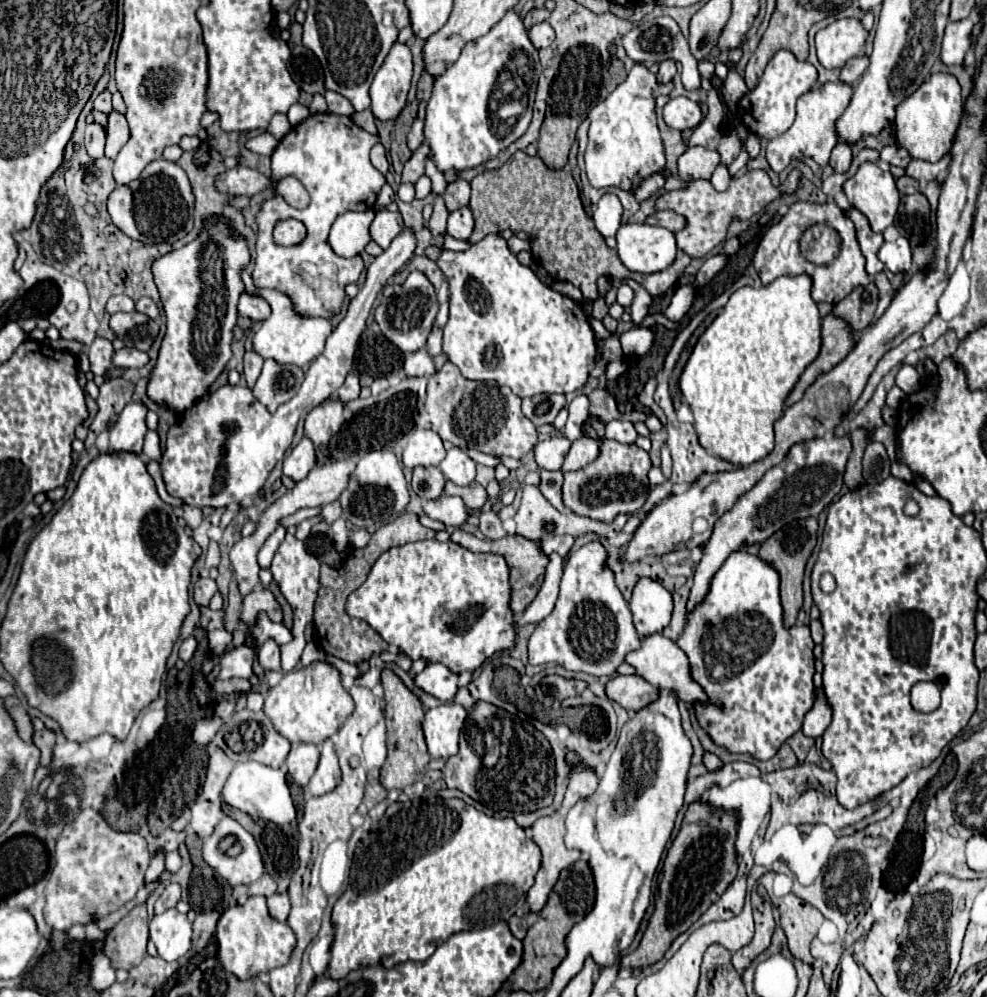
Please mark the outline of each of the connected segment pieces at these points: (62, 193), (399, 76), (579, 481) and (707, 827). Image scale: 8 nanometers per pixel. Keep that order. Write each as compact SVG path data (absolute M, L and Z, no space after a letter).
M69 140L63 152L63 164L53 172L53 176L43 184L39 192L31 226L19 232L33 246L37 256L43 258L43 262L85 282L91 296L91 310L97 320L103 318L105 302L115 294L125 294L135 300L149 296L161 308L159 294L151 276L151 262L155 256L165 254L167 248L161 250L161 246L155 246L151 248L151 254L147 254L145 244L125 236L111 222L105 202L115 186L113 160L107 156L93 160L85 148L73 152Z
M395 42L371 82L371 110L375 118L395 120L407 104L407 92L413 78L413 58L405 44Z
M603 440L595 462L577 472L565 472L563 502L579 516L587 516L609 524L619 514L635 514L643 508L649 496L649 480L647 480L649 470L651 470L649 454L639 446L635 444L627 446L613 440Z
M697 800L689 804L685 822L681 824L681 830L663 860L663 876L659 882L659 898L655 898L655 912L641 938L641 944L631 954L621 958L623 968L641 968L661 960L671 942L683 934L729 888L737 876L737 820L737 812L715 808L709 802Z

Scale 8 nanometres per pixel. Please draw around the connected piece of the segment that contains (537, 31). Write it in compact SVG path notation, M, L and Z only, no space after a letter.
M541 22L529 30L529 38L535 48L547 48L555 38L555 30L549 26L549 22Z

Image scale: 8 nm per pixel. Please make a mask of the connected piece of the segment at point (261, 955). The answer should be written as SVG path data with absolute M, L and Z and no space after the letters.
M251 896L245 904L227 908L217 922L217 942L219 942L219 960L221 966L235 974L239 980L253 978L261 972L269 972L289 962L295 948L295 934L289 924L271 918L267 912L265 896Z

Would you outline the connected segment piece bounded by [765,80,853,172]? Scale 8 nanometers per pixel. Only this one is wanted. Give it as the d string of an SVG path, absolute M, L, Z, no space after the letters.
M825 82L821 88L809 90L807 94L803 94L797 100L797 118L793 122L793 126L767 142L767 150L765 150L765 158L771 166L771 170L781 172L783 168L789 166L789 162L793 158L813 158L819 166L827 166L831 150L837 144L837 134L833 130L833 122L843 114L843 110L847 108L849 100L853 94L853 86L847 82Z

